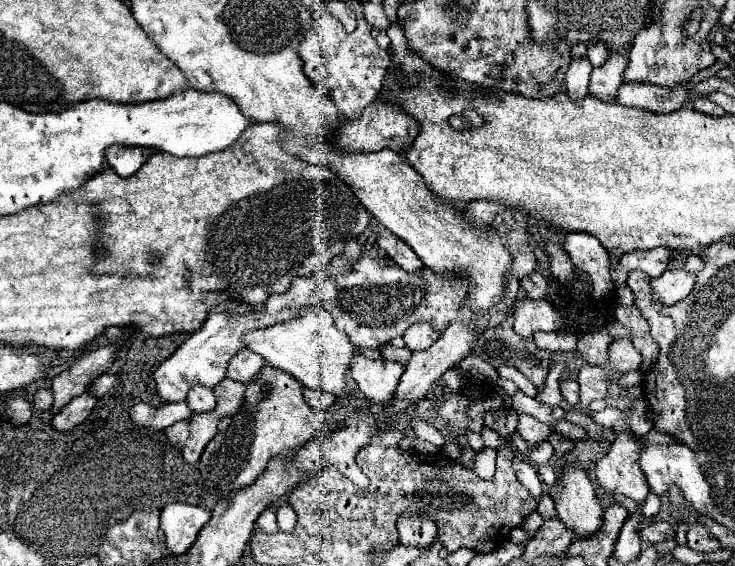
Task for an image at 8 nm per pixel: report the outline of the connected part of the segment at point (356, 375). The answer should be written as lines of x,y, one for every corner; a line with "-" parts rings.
359,354
351,362
351,374
353,374
353,380
359,384
359,390
367,396
371,414
379,422
393,426
395,422
405,418
405,416
387,414
387,408
391,406
395,388
403,374
403,366
399,362
391,362
383,358
369,360
363,354

